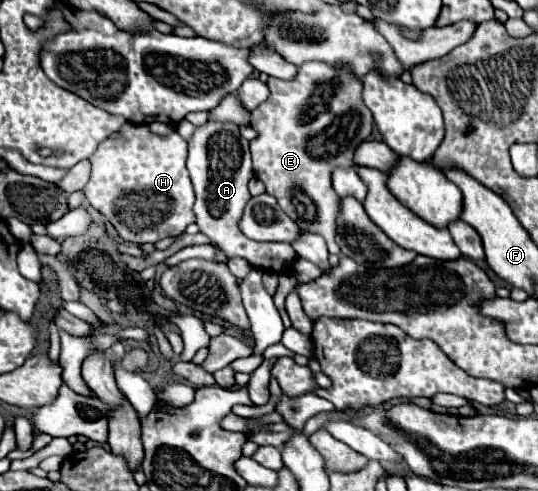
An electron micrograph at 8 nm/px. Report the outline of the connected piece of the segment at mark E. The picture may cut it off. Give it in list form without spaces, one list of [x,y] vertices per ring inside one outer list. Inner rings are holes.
[[[309,61],[297,67],[297,77],[289,81],[269,77],[267,87],[267,101],[251,113],[251,127],[257,131],[257,137],[251,141],[255,177],[263,181],[267,193],[277,199],[279,207],[301,229],[319,233],[323,239],[327,239],[329,253],[339,255],[339,245],[335,243],[335,219],[339,215],[339,197],[331,187],[331,171],[335,167],[351,167],[357,145],[371,135],[373,117],[361,97],[363,85],[347,69],[337,69],[317,61]]]

